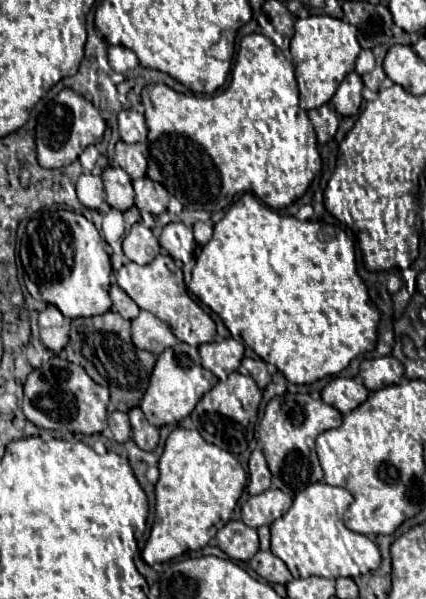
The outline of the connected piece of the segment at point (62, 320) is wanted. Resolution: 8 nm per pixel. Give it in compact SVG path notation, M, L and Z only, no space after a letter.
M47 306L39 314L39 330L41 342L55 354L59 354L69 344L71 319L63 316L59 308Z

